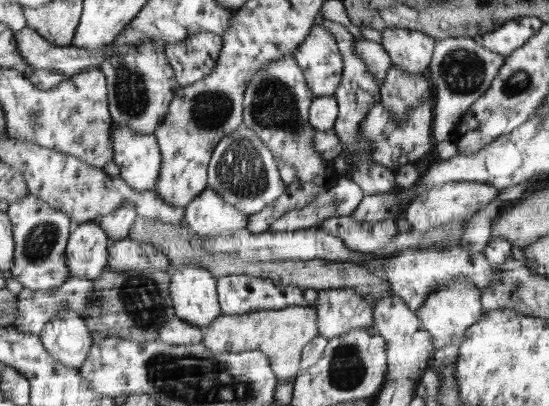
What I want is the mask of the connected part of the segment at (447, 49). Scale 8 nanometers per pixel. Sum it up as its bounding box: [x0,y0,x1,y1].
[427,37,504,142]

